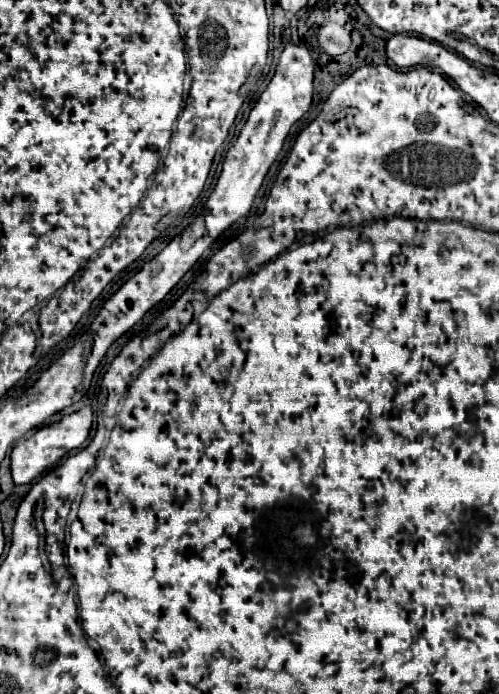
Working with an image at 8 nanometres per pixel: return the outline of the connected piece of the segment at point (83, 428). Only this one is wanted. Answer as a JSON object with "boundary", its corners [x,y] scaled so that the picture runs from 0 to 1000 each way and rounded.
{"boundary":[[[170,585],[158,594],[138,597],[138,599],[122,602],[110,611],[98,611],[98,614],[78,617],[66,628],[58,628],[50,634],[38,634],[26,643],[26,651],[22,651],[22,683],[26,683],[26,695],[30,697],[58,697],[82,680],[106,674],[126,657],[134,657],[138,651],[162,646],[170,640],[170,634],[178,631],[182,608],[186,608],[186,594],[182,594],[178,585]]]}

